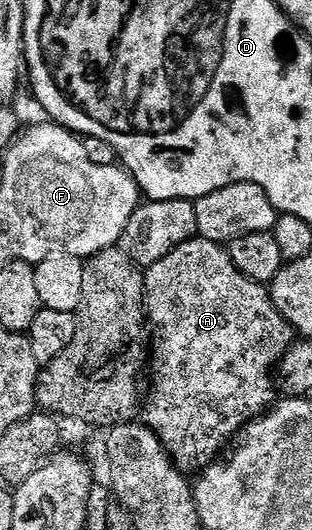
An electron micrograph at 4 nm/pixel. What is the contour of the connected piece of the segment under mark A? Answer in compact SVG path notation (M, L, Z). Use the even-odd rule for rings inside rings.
M195 238L184 242L180 246L176 246L176 250L172 250L172 254L168 254L164 258L160 258L160 262L156 262L148 269L145 269L146 277L146 314L148 317L149 327L152 329L152 336L158 341L155 342L154 348L152 344L152 364L154 360L154 385L150 388L150 397L144 400L144 423L156 434L156 438L160 438L160 442L164 446L164 450L173 460L175 466L181 468L183 473L197 473L206 467L215 459L214 456L226 443L229 445L231 441L237 437L238 433L246 427L252 420L258 419L263 412L269 412L276 400L276 369L282 360L290 345L296 339L294 328L280 314L280 310L276 310L276 306L272 302L269 291L263 285L257 284L255 280L249 280L244 273L237 268L232 262L229 251L223 245L212 242L211 240L203 240Z

